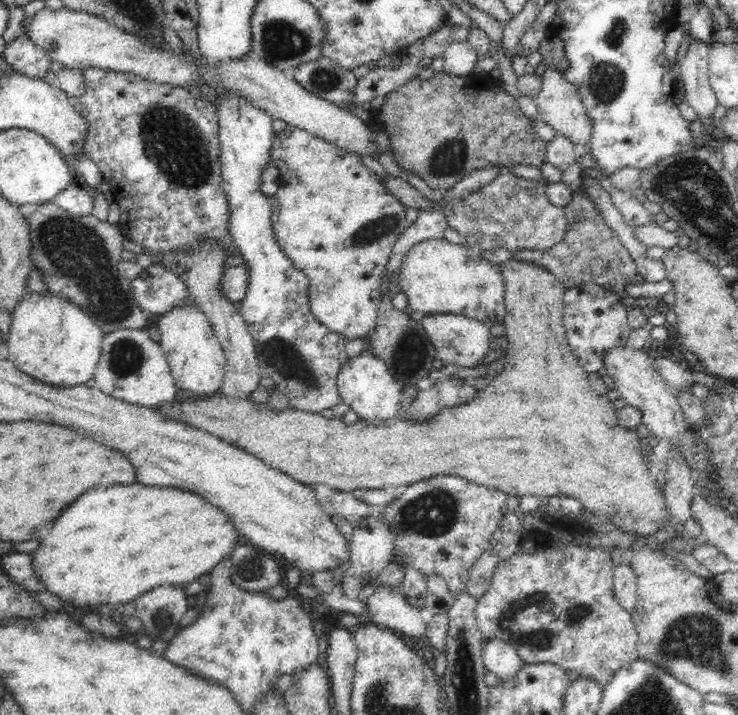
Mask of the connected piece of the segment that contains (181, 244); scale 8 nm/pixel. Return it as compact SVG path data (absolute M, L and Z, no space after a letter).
M90 67L84 68L82 74L86 90L84 90L82 96L70 96L70 103L86 119L86 125L88 125L86 136L84 136L86 137L86 144L84 144L83 152L99 166L103 176L102 182L108 183L110 188L110 200L120 205L121 219L117 222L117 225L120 227L122 235L142 245L145 250L152 252L188 251L191 248L191 243L209 239L230 246L229 202L221 173L219 118L216 114L216 106L203 94L198 98L194 97L188 87L150 82L130 72L110 72L109 70Z

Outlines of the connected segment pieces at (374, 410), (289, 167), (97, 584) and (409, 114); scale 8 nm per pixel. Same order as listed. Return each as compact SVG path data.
M370 350L354 358L348 358L346 364L340 368L337 377L337 388L342 402L347 404L352 412L356 412L359 420L368 424L382 424L390 418L398 418L401 406L401 387L390 373L389 367Z
M290 125L281 133L274 134L270 162L280 171L280 188L269 196L272 231L294 268L308 277L307 295L312 315L330 332L341 334L347 340L366 338L378 320L381 279L391 250L409 225L406 206L381 183L374 171L362 163L357 154Z
M134 483L130 484L130 486L98 486L98 488L92 488L92 490L88 490L86 494L82 494L82 496L78 496L58 518L56 518L56 522L52 524L52 528L48 530L48 534L46 534L46 538L44 540L40 540L40 546L34 550L34 552L31 552L31 559L32 559L32 566L34 569L34 572L39 576L39 580L41 582L44 582L45 590L50 592L50 594L54 594L54 596L58 596L60 600L62 600L64 606L74 606L74 608L86 608L86 606L90 607L91 609L97 609L98 604L113 604L120 609L131 609L132 602L135 601L138 596L142 596L144 592L148 592L149 590L152 590L153 588L156 588L156 586L164 586L164 584L178 584L178 585L184 585L188 584L188 582L192 582L192 580L196 580L198 576L202 576L202 574L206 574L206 570L212 570L224 556L230 557L231 552L233 551L233 548L241 544L243 542L242 536L235 530L233 527L233 524L230 523L230 519L226 517L226 514L224 514L217 506L214 506L213 504L210 504L209 502L206 502L205 498L202 498L202 496L198 496L197 494L194 494L193 492L186 492L185 490L178 490L174 487L160 487L156 488L156 486L144 486L140 483Z
M437 71L430 79L421 80L418 76L407 79L384 96L384 104L373 110L373 120L390 139L393 161L404 174L409 172L420 176L439 194L451 189L474 170L482 170L486 166L513 167L517 164L541 167L546 158L547 142L536 136L516 99L504 89L499 92L476 90L475 86L462 86L459 76Z

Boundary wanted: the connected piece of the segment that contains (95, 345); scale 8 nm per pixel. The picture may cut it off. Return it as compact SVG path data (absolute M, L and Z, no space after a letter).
M31 293L11 315L8 360L23 374L50 386L84 385L94 377L105 332L95 319L68 299Z

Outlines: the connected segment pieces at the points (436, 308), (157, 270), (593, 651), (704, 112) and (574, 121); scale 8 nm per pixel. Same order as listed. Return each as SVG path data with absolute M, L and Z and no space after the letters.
M445 238L416 244L403 259L400 290L408 297L407 312L456 314L489 327L504 321L506 308L502 272L484 259L477 247L465 248L460 244L451 244Z
M148 266L130 281L138 307L150 316L162 315L191 300L186 283L164 266Z
M524 542L519 545L517 550L510 558L496 564L496 572L492 574L490 580L490 588L486 590L486 594L482 594L477 600L475 615L477 618L477 627L479 632L489 639L500 639L506 644L514 646L516 652L521 656L521 659L528 664L555 664L567 670L575 670L582 677L590 677L600 686L605 687L611 678L626 664L634 662L637 658L636 643L638 633L630 612L626 612L616 600L614 592L613 574L616 565L611 559L610 550L602 547L589 547L586 545L560 544L552 548L540 548L538 542Z
M692 35L690 38L692 42L688 44L688 51L680 70L685 88L685 100L698 114L698 118L707 118L711 121L717 100L707 73L710 45Z
M547 67L541 79L542 88L540 88L540 92L536 92L536 96L533 98L539 118L553 126L557 134L565 136L574 144L584 145L591 142L592 121L586 114L578 89L568 82L568 78L565 77L564 73L550 67Z

